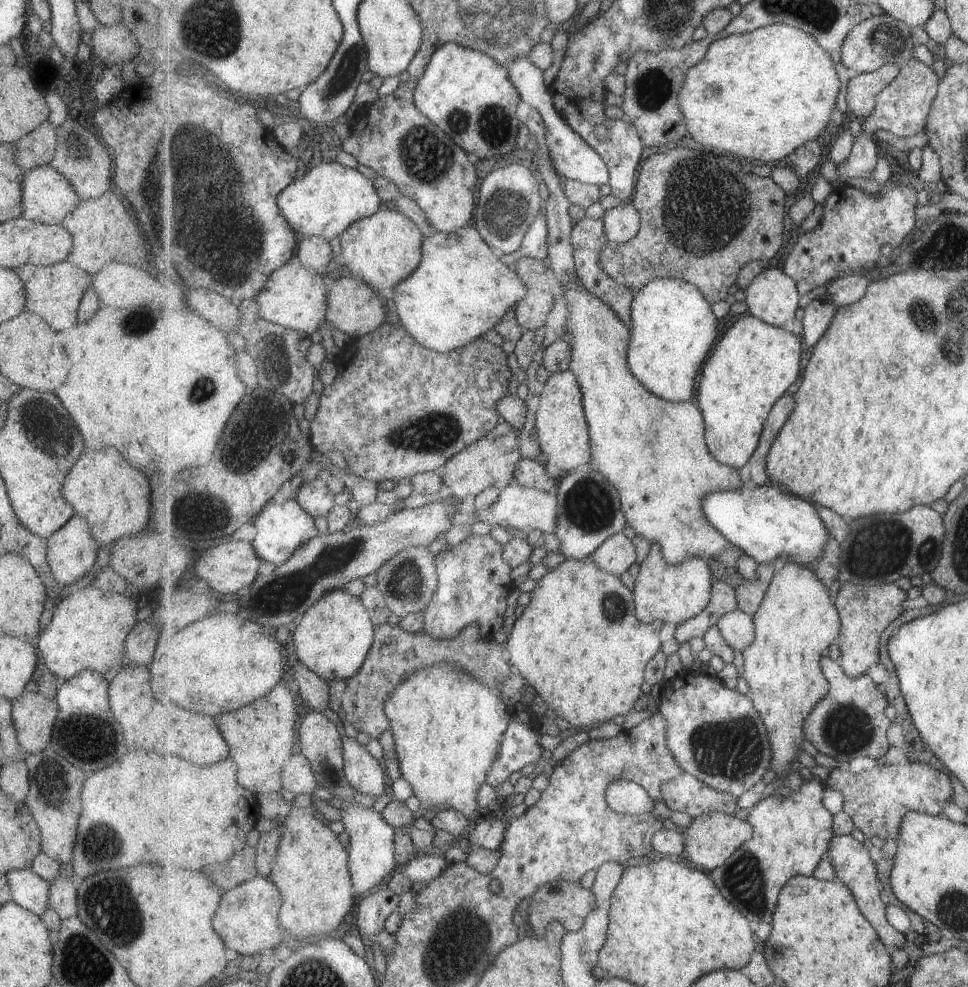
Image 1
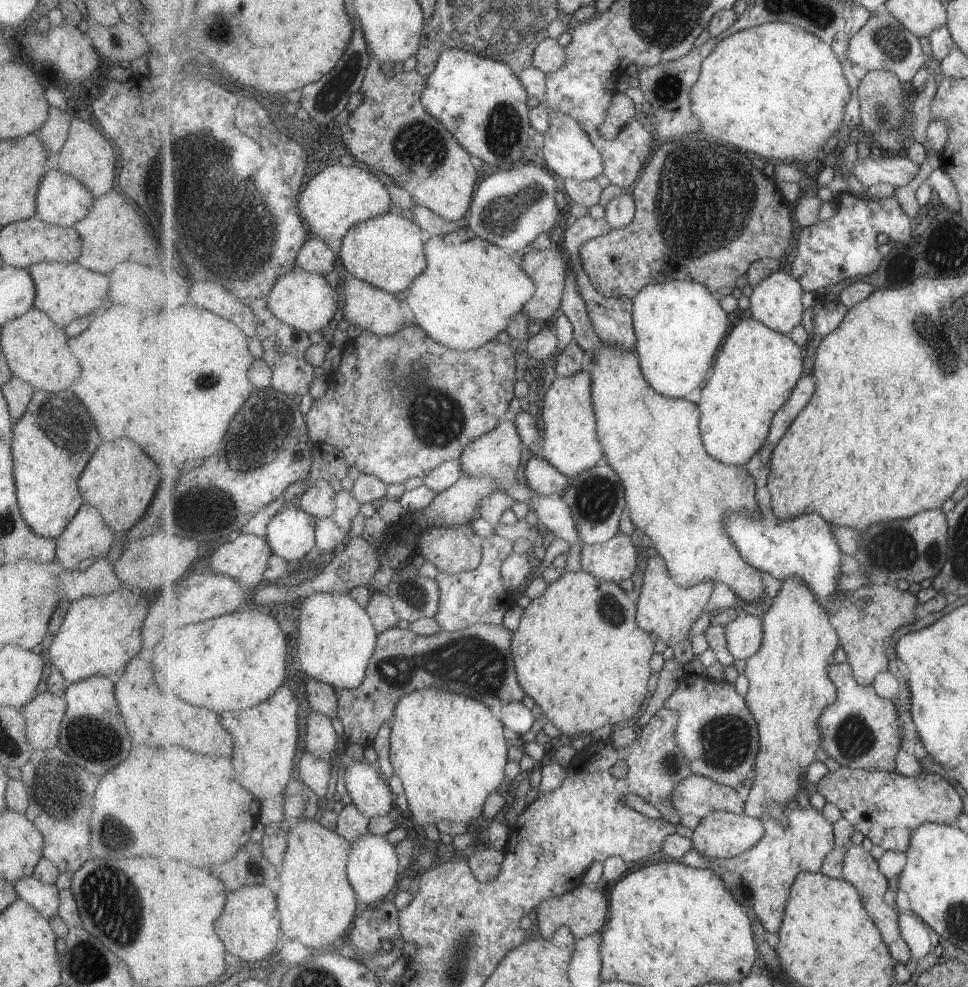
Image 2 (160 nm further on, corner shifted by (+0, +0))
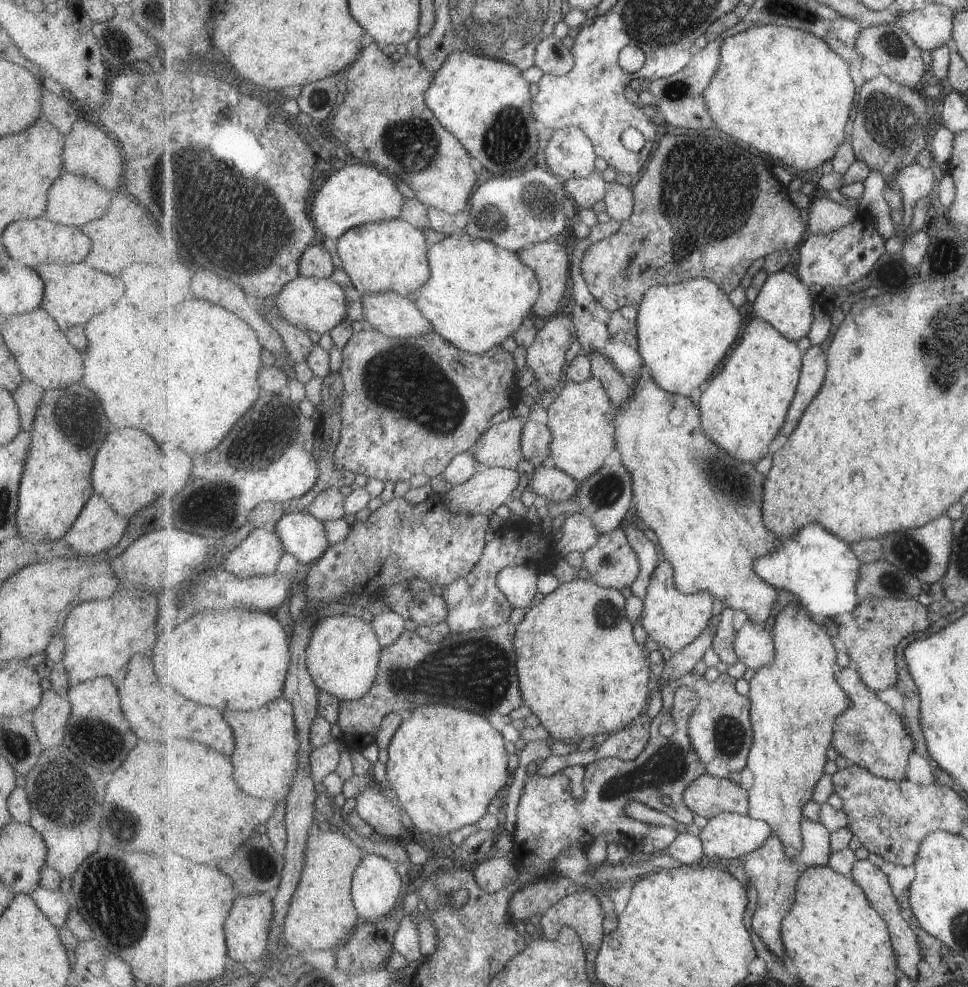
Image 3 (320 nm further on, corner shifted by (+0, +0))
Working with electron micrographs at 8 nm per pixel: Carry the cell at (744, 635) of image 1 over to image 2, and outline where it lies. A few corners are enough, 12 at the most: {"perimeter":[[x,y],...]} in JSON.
{"perimeter":[[747,615],[727,626],[728,649],[751,658],[764,641],[763,618]]}

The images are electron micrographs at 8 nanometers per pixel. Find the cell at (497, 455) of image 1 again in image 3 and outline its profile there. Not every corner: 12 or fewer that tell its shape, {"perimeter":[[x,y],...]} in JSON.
{"perimeter":[[524,421],[491,426],[473,448],[479,464],[516,469]]}

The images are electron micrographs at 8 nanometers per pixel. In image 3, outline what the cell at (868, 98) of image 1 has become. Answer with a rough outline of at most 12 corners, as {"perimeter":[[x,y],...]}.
{"perimeter":[[883,72],[866,80],[857,161],[897,172],[927,148],[935,105]]}

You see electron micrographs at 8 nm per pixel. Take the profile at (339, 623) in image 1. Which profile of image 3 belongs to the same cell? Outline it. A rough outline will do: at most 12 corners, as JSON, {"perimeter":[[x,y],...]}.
{"perimeter":[[355,615],[321,618],[307,649],[321,691],[362,699],[382,647]]}

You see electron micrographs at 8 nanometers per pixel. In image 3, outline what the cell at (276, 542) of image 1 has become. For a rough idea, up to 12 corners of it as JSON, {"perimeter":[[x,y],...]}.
{"perimeter":[[308,510],[275,525],[286,552],[315,562],[330,547],[326,523]]}

